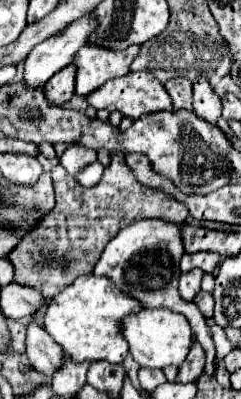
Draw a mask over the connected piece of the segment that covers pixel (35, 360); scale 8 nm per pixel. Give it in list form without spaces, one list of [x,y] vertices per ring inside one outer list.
[[[32,319],[28,325],[26,353],[28,353],[32,369],[36,369],[48,377],[52,377],[60,369],[62,359],[64,359],[60,345],[40,325],[36,325],[36,319]]]

